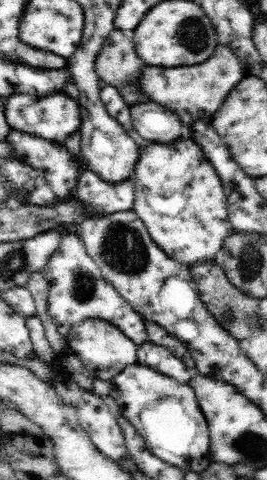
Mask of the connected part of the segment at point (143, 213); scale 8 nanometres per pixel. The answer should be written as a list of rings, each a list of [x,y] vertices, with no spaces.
[[[189,135],[169,143],[142,143],[139,147],[139,157],[133,172],[135,184],[135,199],[133,210],[142,219],[152,240],[164,249],[168,257],[189,268],[194,263],[216,260],[223,240],[232,233],[227,211],[227,198],[222,181],[206,159],[202,147]]]

